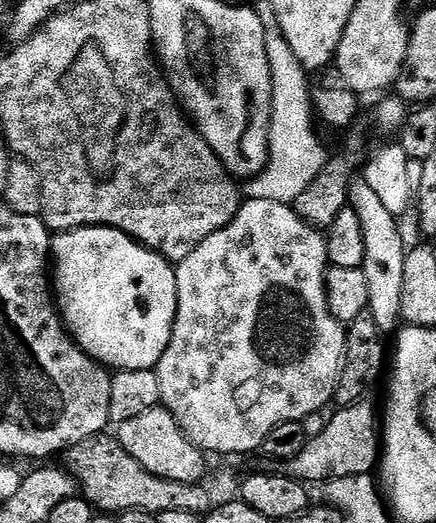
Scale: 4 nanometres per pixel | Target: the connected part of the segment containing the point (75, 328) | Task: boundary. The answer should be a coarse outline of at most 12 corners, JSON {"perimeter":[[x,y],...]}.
{"perimeter":[[116,228],[56,232],[57,311],[108,370],[154,369],[171,261]]}

